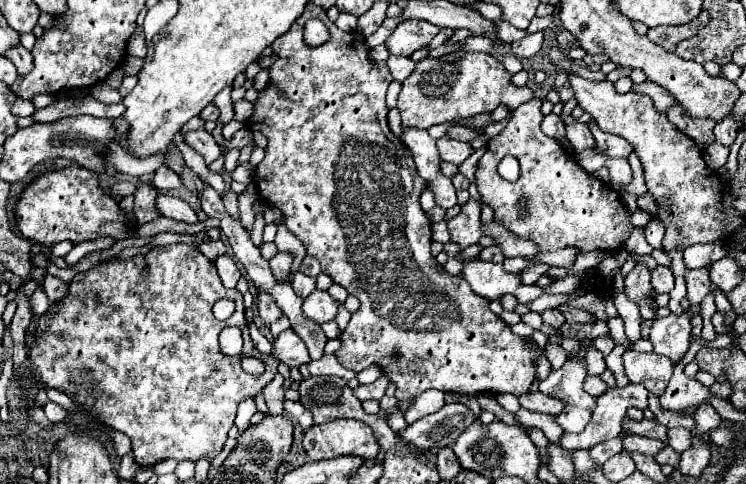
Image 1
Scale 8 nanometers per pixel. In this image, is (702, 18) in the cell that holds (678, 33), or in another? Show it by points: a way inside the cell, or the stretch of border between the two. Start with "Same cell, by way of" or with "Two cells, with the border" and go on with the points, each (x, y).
Same cell, by way of (692, 31)

